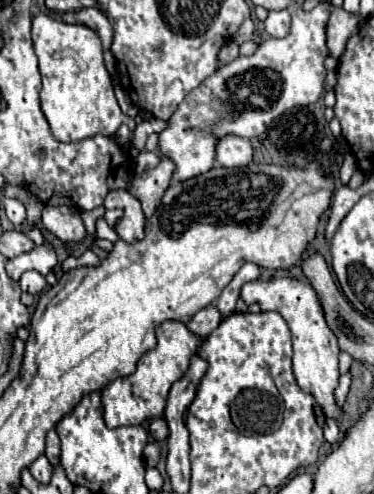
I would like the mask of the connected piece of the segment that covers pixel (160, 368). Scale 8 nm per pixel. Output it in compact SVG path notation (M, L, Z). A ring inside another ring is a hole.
M167 320L155 328L157 346L141 356L137 362L137 370L131 376L117 378L101 388L101 404L103 404L103 420L107 428L119 428L129 424L141 424L145 420L153 420L163 416L167 394L189 368L191 356L201 344L201 338L193 334L183 322Z

